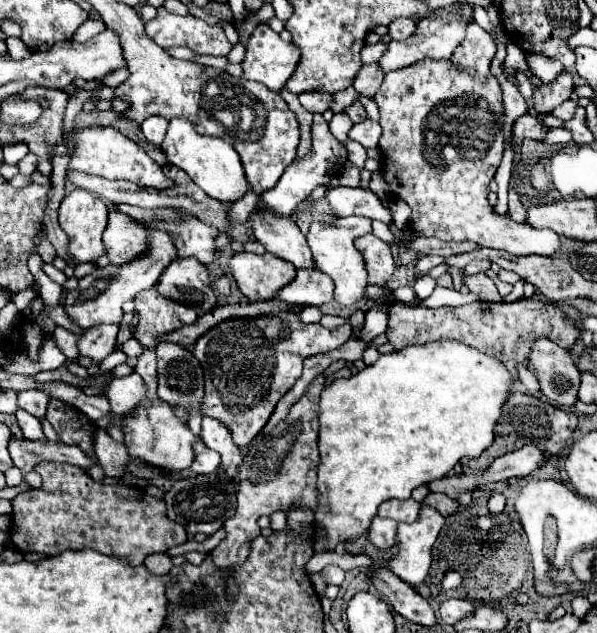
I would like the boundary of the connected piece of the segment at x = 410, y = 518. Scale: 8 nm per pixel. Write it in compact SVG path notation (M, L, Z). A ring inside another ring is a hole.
M413 498L409 500L387 500L379 506L379 514L381 518L391 518L395 522L415 522L419 516L419 508L421 504L415 502Z

